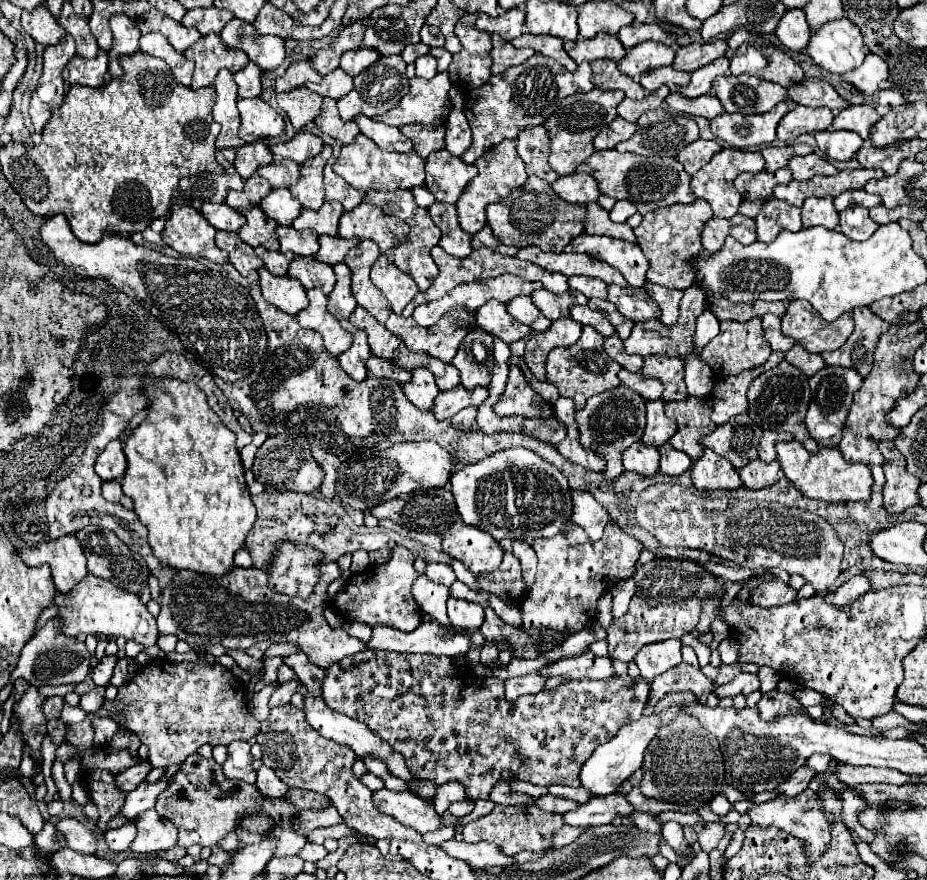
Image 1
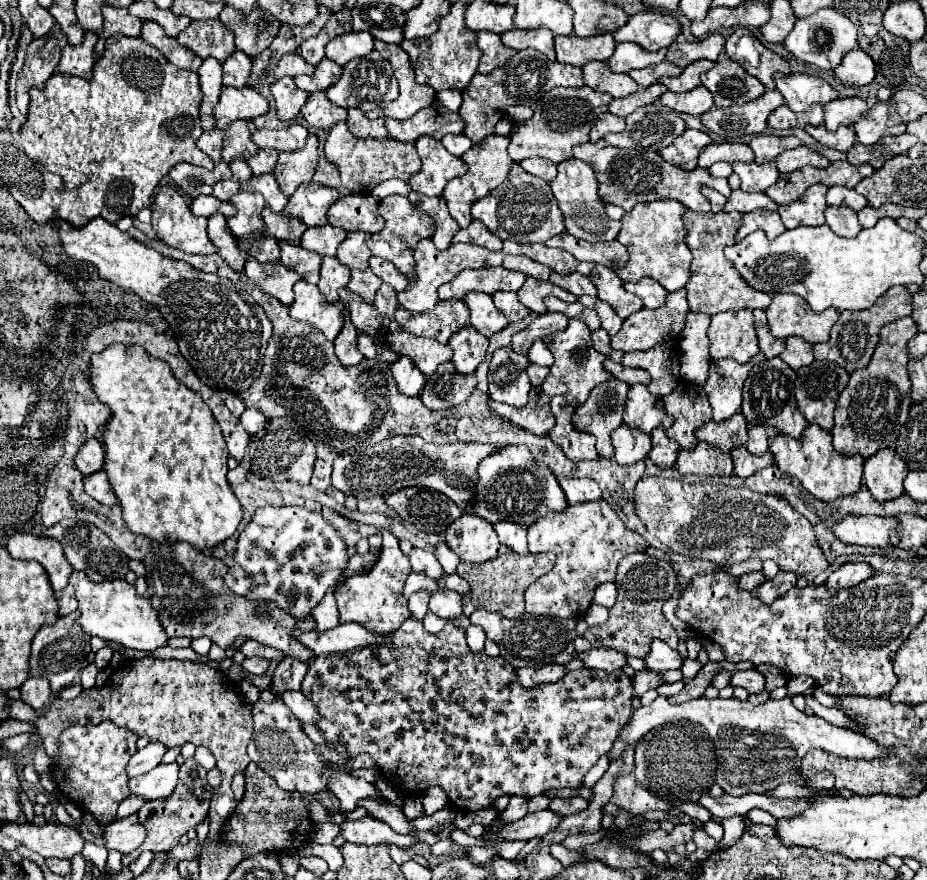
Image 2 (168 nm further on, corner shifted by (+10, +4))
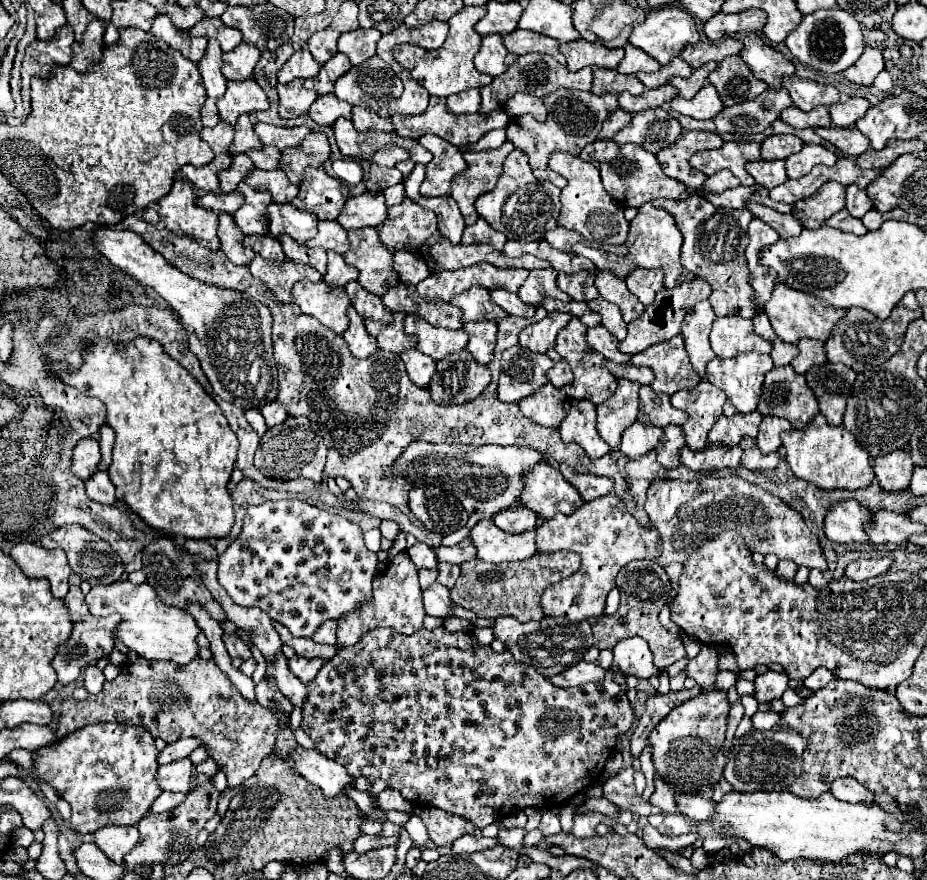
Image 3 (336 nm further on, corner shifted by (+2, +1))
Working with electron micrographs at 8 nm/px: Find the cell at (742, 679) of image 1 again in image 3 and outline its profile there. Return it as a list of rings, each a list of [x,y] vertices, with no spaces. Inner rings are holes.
[[[768,670],[766,674],[756,676],[754,686],[756,686],[754,698],[758,702],[772,702],[772,700],[780,698],[784,694],[784,690],[788,688],[788,676],[774,672],[774,670]]]

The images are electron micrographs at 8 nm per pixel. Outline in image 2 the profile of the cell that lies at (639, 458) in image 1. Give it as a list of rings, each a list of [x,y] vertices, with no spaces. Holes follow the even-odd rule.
[[[622,423],[614,433],[612,433],[612,445],[616,449],[616,463],[620,465],[632,465],[648,457],[650,451],[650,435],[644,431],[636,431]]]

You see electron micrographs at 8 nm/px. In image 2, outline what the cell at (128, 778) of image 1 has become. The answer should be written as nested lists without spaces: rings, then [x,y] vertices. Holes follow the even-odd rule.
[[[148,743],[144,749],[136,751],[136,755],[130,759],[130,763],[126,767],[128,777],[144,775],[150,769],[154,769],[156,765],[160,765],[166,751],[168,751],[168,747],[164,743]]]

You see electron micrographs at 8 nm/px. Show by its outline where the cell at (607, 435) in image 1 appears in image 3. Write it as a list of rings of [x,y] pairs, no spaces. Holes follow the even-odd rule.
[[[620,380],[616,392],[604,400],[598,410],[598,434],[610,444],[612,450],[620,450],[622,432],[636,420],[638,414],[638,388],[640,384]]]

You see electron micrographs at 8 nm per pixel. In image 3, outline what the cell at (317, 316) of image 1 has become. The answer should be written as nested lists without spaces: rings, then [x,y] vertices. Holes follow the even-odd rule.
[[[300,280],[292,288],[292,294],[294,302],[304,314],[314,316],[324,326],[332,328],[338,336],[344,334],[344,330],[348,328],[346,310],[350,306],[344,288],[330,288],[324,282],[314,284],[310,280]]]

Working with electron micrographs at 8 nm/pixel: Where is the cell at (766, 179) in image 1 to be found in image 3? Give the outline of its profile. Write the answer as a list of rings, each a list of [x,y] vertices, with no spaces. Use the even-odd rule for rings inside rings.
[[[758,160],[746,166],[748,174],[756,180],[756,184],[772,190],[774,186],[780,186],[786,182],[786,166],[784,160],[776,160],[776,162],[766,162],[766,160]]]

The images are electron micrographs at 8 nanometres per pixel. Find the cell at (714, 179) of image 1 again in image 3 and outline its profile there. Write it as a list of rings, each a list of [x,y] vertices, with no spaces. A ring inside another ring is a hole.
[[[726,142],[722,148],[716,150],[704,150],[700,154],[694,154],[690,160],[694,168],[702,168],[706,176],[729,169],[740,181],[741,185],[752,186],[755,181],[745,169],[746,162],[760,160],[760,144],[756,142]]]

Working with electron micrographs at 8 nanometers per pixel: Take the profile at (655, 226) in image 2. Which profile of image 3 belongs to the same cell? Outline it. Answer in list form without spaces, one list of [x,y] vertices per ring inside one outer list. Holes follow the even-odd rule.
[[[652,202],[644,204],[642,208],[638,208],[636,218],[630,222],[630,232],[628,232],[626,246],[628,246],[628,254],[620,256],[620,258],[616,254],[608,254],[604,250],[590,248],[590,246],[584,246],[584,244],[576,244],[574,252],[578,252],[578,256],[584,256],[584,258],[592,260],[596,264],[596,268],[614,272],[618,278],[626,278],[628,274],[632,274],[638,268],[660,268],[664,272],[664,286],[666,288],[676,288],[682,282],[690,282],[690,280],[696,278],[692,272],[688,272],[680,264],[682,234],[676,228],[674,216],[668,210],[664,210],[664,208],[652,206]]]

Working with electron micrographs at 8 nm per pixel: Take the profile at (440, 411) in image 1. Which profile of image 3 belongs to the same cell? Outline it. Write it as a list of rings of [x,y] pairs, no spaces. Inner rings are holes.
[[[460,350],[448,358],[436,362],[436,374],[428,386],[432,400],[440,406],[464,404],[486,390],[490,384],[490,370],[476,366],[466,350]]]

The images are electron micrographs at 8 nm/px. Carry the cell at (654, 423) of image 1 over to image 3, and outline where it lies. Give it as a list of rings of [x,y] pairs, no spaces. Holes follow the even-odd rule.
[[[650,386],[640,388],[640,412],[638,412],[638,422],[642,424],[652,424],[652,426],[668,426],[676,424],[682,426],[686,422],[686,414],[676,410],[670,404],[670,398],[664,394],[656,394]]]

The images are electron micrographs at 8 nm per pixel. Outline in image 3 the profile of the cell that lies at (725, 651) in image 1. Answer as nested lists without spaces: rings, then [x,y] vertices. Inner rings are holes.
[[[704,644],[702,650],[700,650],[700,654],[696,658],[688,660],[684,672],[686,672],[686,676],[694,678],[700,686],[712,688],[714,686],[714,680],[716,680],[716,674],[718,674],[716,664],[718,664],[716,648]]]

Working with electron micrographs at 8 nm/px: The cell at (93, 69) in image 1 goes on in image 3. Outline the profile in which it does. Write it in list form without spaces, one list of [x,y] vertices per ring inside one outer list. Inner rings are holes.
[[[92,20],[84,32],[84,40],[82,42],[74,42],[72,46],[72,68],[78,72],[86,72],[94,62],[102,60],[102,36],[104,36],[104,26],[100,20]]]

